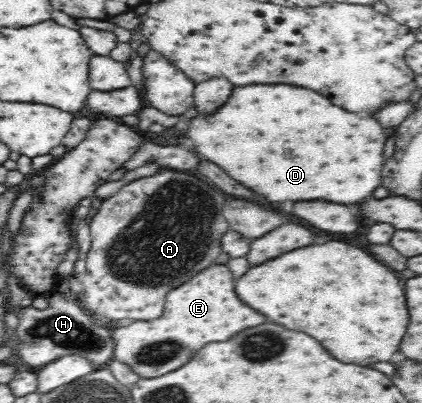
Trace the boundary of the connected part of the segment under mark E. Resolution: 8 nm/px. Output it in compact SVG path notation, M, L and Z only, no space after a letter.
M212 264L196 277L172 289L166 297L162 317L150 321L133 321L126 326L112 329L115 349L114 360L130 366L132 372L146 379L160 377L182 367L192 355L212 341L228 341L228 335L244 327L262 325L266 317L246 309L234 293L234 275L226 264Z

